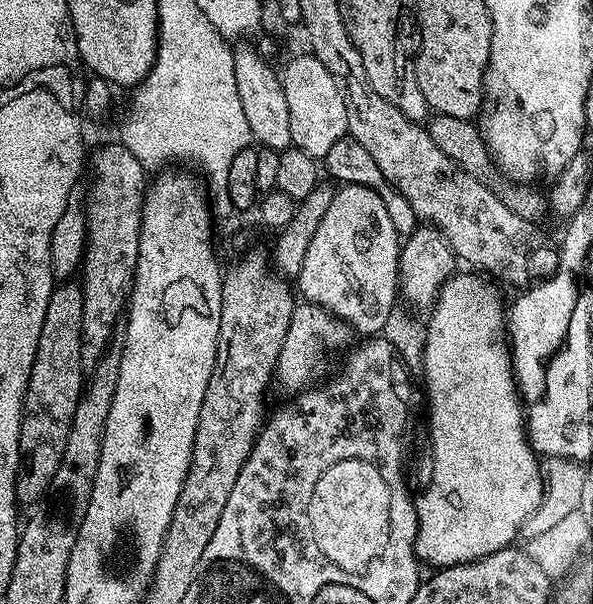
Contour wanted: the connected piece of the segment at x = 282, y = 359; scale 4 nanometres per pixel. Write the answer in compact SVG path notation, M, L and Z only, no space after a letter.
M308 301L294 305L287 336L283 336L283 348L279 348L275 371L276 385L281 385L285 390L293 390L289 392L300 392L328 379L334 369L333 357L337 353L340 355L348 351L354 342L354 328L331 311Z

